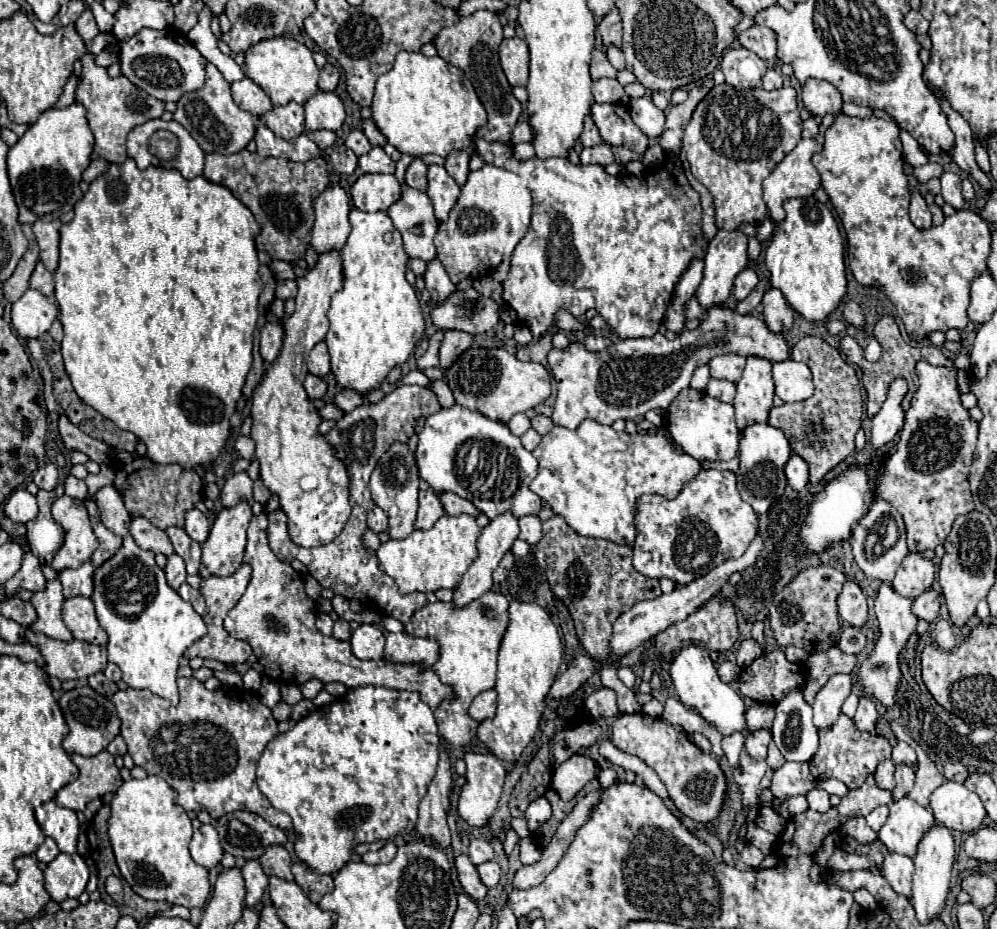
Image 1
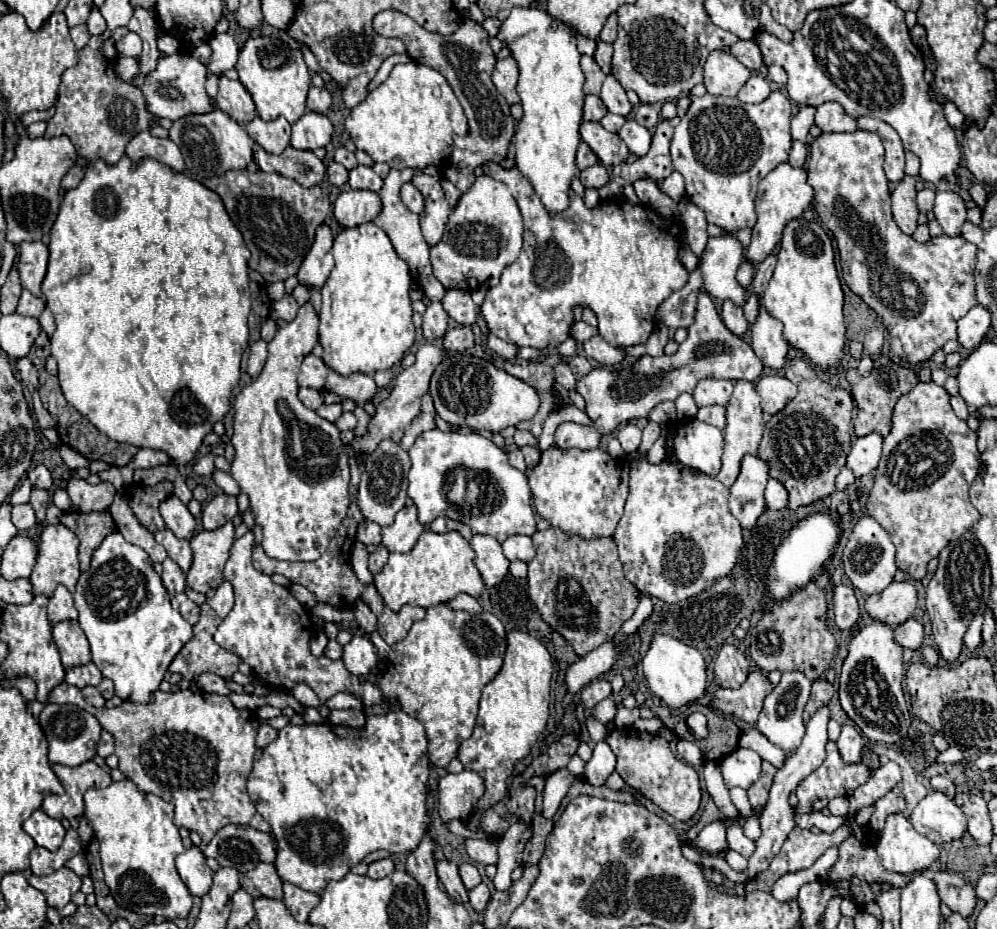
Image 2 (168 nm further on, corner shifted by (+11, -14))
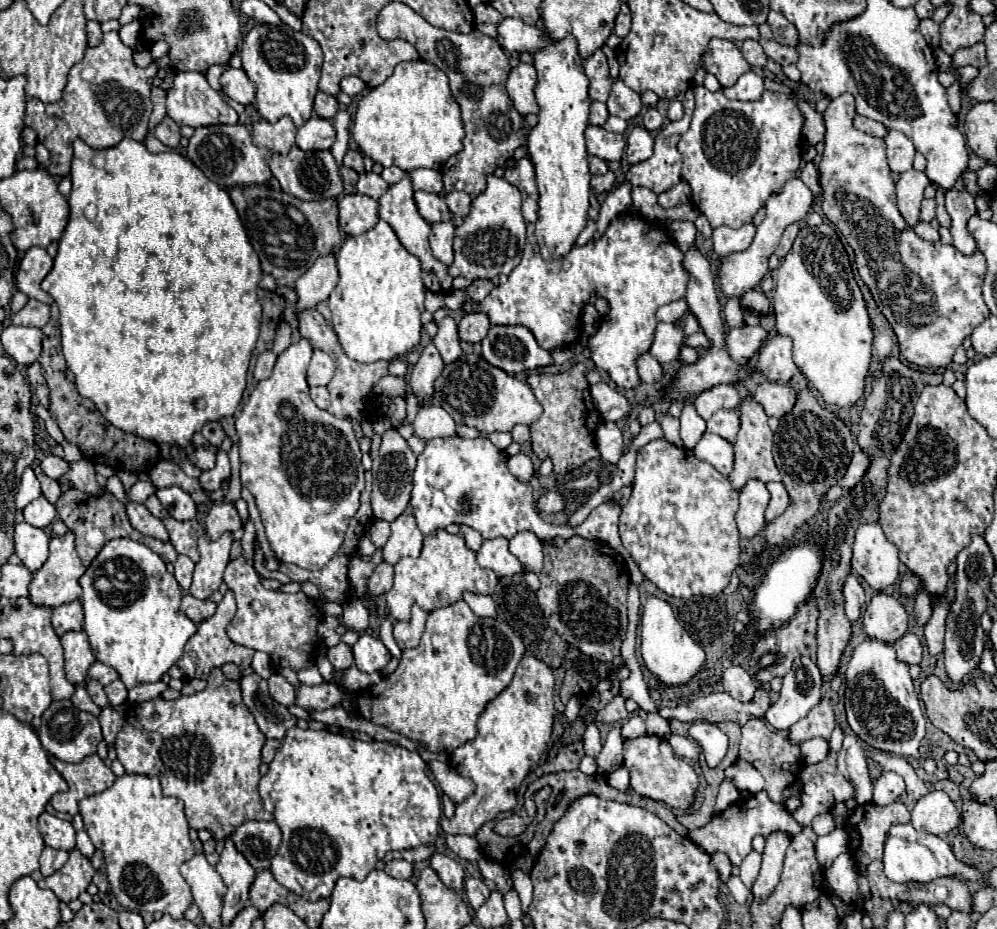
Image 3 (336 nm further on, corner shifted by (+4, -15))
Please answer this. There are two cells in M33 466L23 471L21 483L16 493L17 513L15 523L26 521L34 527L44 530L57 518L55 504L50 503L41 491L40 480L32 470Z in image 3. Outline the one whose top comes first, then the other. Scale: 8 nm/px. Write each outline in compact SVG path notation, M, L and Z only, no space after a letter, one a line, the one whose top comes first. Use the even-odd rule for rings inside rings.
M33 466L26 467L23 471L21 483L16 493L15 503L17 513L15 523L22 523L24 520L22 511L31 501L35 501L42 494L40 480L32 470Z
M43 494L35 501L31 501L22 513L27 523L42 530L50 526L58 517L55 504L50 503Z

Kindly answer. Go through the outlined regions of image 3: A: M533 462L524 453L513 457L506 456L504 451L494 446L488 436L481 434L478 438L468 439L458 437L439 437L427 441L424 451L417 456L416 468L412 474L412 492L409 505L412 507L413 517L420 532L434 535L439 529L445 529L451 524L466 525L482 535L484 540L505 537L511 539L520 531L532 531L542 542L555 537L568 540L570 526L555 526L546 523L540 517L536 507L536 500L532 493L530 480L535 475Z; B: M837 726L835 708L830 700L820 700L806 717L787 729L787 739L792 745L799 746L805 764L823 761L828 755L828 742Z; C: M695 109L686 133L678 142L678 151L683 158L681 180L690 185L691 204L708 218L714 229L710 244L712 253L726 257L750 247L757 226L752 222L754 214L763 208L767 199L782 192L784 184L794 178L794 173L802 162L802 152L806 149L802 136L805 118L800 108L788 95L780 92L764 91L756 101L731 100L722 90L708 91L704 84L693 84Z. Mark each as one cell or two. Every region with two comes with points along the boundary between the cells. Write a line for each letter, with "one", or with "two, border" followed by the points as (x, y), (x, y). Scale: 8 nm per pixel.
A: two, border (507, 456), (507, 468), (522, 482), (529, 482)
B: two, border (826, 741), (823, 738), (815, 737), (798, 745)
C: two, border (751, 221), (744, 222), (735, 228), (726, 225), (713, 228)

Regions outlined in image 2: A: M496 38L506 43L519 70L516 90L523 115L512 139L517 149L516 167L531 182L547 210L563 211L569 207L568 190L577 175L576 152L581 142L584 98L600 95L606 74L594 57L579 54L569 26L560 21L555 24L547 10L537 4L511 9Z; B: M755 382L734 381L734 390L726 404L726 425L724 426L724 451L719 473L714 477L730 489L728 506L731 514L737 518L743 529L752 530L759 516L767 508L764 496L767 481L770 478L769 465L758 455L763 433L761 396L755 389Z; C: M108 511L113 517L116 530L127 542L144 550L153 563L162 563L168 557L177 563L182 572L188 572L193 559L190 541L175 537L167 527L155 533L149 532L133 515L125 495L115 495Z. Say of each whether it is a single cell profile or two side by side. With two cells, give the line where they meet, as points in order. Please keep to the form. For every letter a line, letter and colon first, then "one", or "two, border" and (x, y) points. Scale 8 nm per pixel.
A: two, border (582, 55), (579, 59), (579, 65), (584, 76), (582, 89), (586, 94)
B: two, border (757, 454), (747, 453), (740, 460), (739, 471), (730, 489)
C: two, border (154, 533), (153, 537), (164, 547), (168, 556)

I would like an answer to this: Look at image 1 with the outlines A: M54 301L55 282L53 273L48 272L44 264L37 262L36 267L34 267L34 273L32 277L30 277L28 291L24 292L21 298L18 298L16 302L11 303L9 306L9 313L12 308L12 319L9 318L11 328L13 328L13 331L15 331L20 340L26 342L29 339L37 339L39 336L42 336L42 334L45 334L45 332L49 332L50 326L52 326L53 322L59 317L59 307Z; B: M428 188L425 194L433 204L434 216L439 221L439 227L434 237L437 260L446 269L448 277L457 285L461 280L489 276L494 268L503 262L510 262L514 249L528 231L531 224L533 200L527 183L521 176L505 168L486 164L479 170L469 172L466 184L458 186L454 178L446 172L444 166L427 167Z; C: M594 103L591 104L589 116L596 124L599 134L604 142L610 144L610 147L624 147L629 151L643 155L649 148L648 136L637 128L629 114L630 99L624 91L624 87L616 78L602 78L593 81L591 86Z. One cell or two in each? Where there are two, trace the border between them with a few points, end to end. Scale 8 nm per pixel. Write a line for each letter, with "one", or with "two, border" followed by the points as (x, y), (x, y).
A: two, border (29, 287), (37, 289), (53, 302)
B: two, border (461, 187), (459, 196), (449, 210), (447, 218), (439, 223)
C: two, border (594, 102), (615, 103), (627, 106)

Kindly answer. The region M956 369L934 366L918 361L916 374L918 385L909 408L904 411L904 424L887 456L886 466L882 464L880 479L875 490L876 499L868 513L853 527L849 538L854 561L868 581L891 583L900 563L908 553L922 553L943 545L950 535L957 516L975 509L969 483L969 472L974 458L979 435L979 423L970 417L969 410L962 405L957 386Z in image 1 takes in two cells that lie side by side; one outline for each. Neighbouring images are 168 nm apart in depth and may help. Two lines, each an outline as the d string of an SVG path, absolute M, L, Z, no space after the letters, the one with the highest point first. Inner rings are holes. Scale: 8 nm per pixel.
M924 360L918 361L916 374L919 383L909 408L904 411L902 429L887 456L890 460L886 462L886 466L882 464L875 490L876 498L886 500L900 512L906 528L909 553L935 551L950 535L956 517L975 509L969 472L977 446L979 423L970 417L969 410L962 405L956 373L956 369L934 366Z
M876 498L868 513L853 527L849 538L854 561L868 581L891 583L900 563L908 556L906 528L900 512L886 500Z

